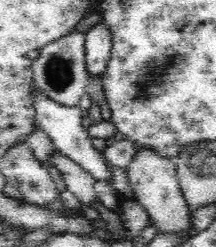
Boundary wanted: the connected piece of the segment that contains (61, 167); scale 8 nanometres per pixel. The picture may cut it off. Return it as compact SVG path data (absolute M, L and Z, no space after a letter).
M57 152L52 156L50 162L62 173L65 179L67 190L71 191L79 201L91 208L96 200L94 184L96 180L84 168L75 164L73 160L67 158L62 152Z

